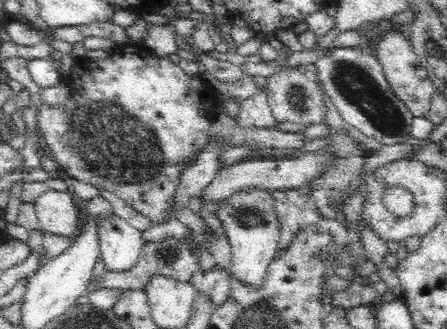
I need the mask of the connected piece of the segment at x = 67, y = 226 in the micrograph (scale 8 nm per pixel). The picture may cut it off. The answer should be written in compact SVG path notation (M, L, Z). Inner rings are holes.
M47 190L35 199L34 209L44 232L70 238L78 232L78 210L68 192Z

